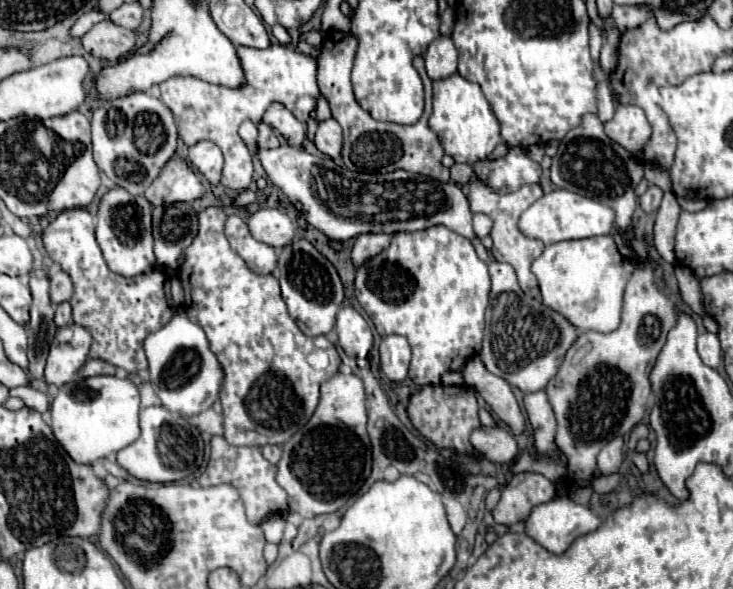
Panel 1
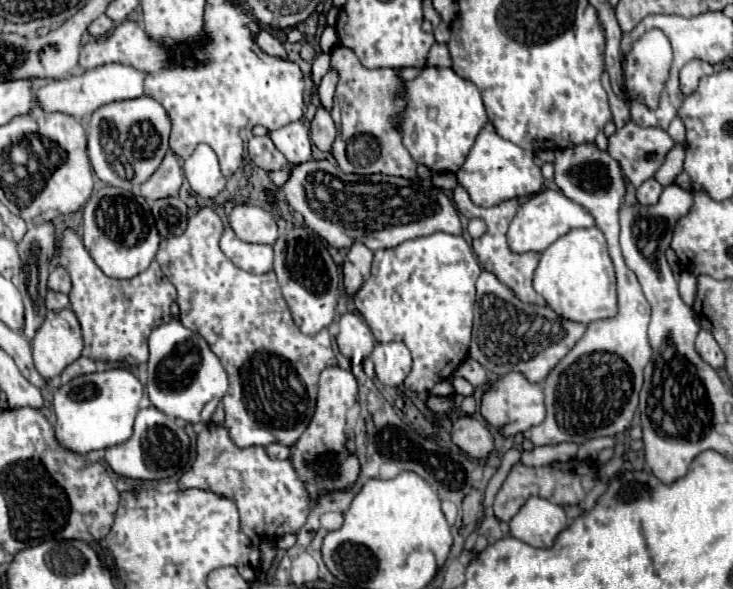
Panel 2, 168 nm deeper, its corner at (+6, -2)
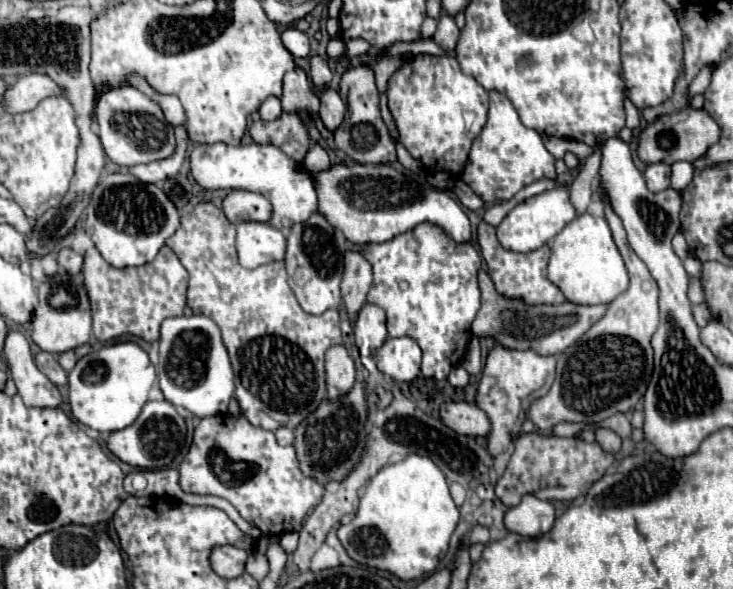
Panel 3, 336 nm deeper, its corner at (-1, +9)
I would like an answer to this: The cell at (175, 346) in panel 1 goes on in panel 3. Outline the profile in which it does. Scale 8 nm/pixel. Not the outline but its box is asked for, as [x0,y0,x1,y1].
[156,315,234,419]

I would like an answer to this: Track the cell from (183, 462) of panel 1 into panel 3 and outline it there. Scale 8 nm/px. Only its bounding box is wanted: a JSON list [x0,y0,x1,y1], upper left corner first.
[108,401,186,469]

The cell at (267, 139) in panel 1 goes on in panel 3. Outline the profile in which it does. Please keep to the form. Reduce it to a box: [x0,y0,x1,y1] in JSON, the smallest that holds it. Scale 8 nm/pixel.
[250,111,312,161]

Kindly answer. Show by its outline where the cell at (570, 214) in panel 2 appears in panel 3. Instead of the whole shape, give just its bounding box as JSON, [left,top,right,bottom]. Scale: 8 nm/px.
[496,187,576,253]

